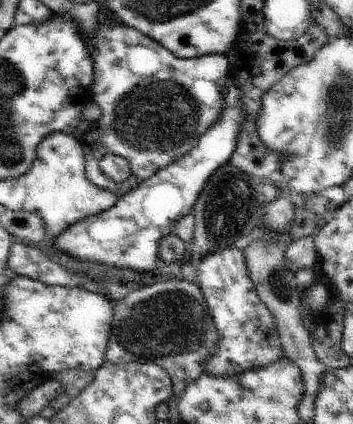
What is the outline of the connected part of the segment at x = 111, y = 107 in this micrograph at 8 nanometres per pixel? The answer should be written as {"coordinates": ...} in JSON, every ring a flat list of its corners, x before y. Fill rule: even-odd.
{"coordinates":[[99,21,95,33,92,44,96,47,94,51,97,51,97,55,93,60,100,65,95,65,94,82,89,89,103,114,90,130,79,137,79,141,82,143,84,159,87,159,87,180,121,198,163,167,186,155,199,142,205,131,220,119,224,98,228,93,230,63,225,54,208,54,190,59,177,58,161,43,118,22,115,25,109,23,103,26],[106,154,115,154,127,159,131,177,123,182,107,179,100,165,97,165,97,161,100,162]]}

